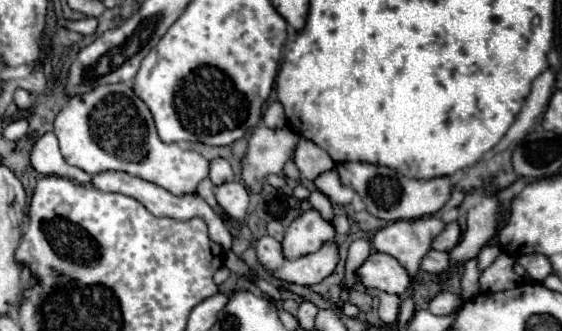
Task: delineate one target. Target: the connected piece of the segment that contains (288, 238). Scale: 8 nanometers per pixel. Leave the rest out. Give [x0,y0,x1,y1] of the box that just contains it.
[283,209,335,259]

